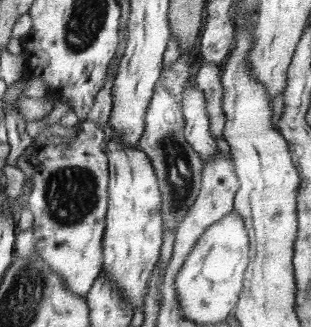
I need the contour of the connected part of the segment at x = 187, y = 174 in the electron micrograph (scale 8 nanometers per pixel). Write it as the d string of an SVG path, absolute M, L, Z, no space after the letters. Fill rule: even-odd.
M156 83L154 95L150 99L148 112L146 115L146 129L140 139L140 149L150 157L154 175L158 179L158 189L162 195L162 215L163 226L176 233L178 225L186 217L190 206L194 205L198 193L200 193L200 181L202 181L201 170L204 165L200 155L186 141L184 137L185 118L178 101L162 83Z

